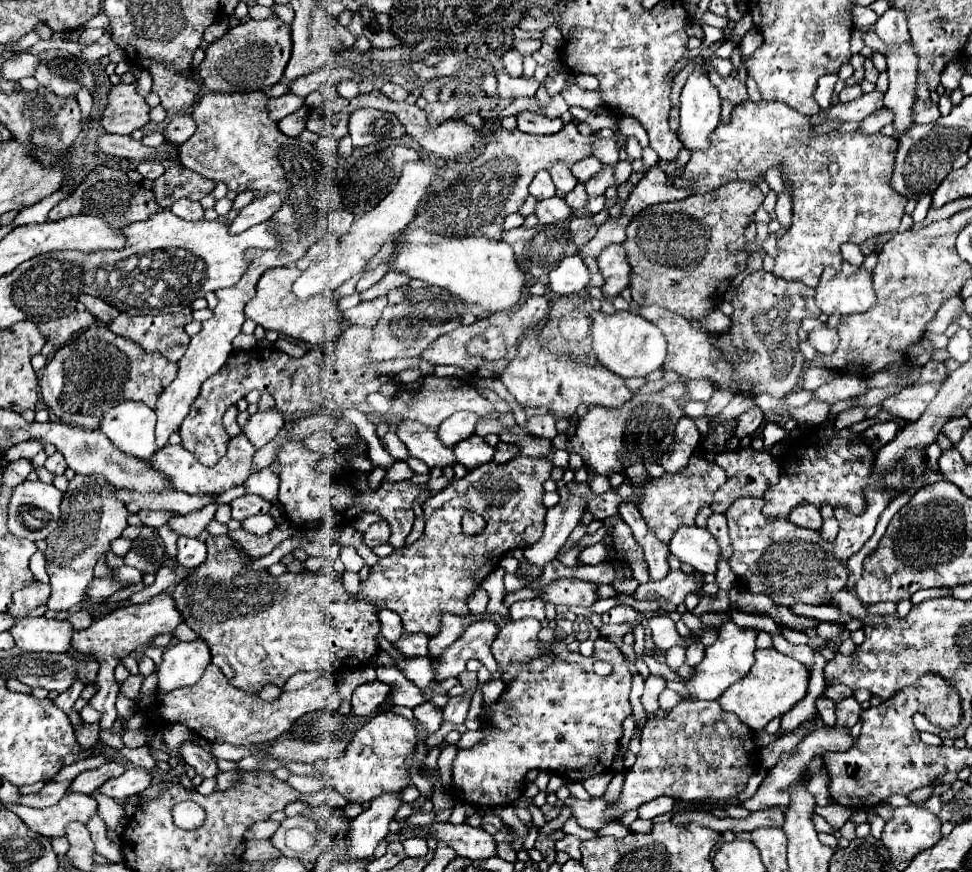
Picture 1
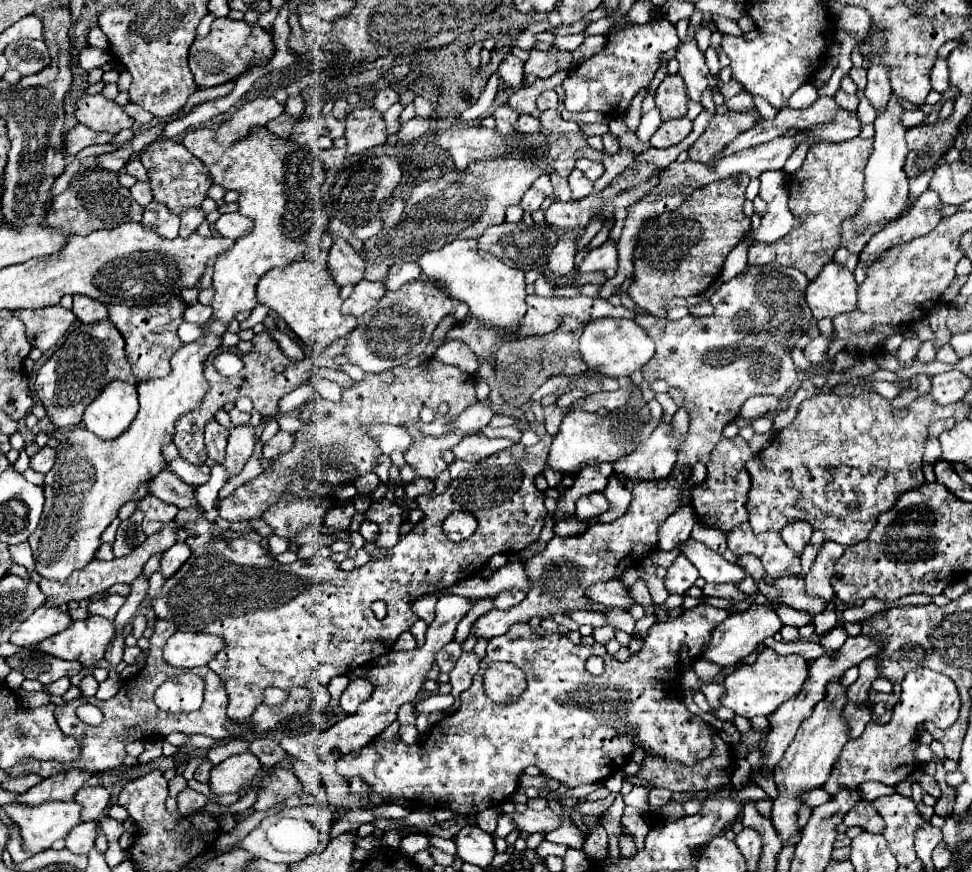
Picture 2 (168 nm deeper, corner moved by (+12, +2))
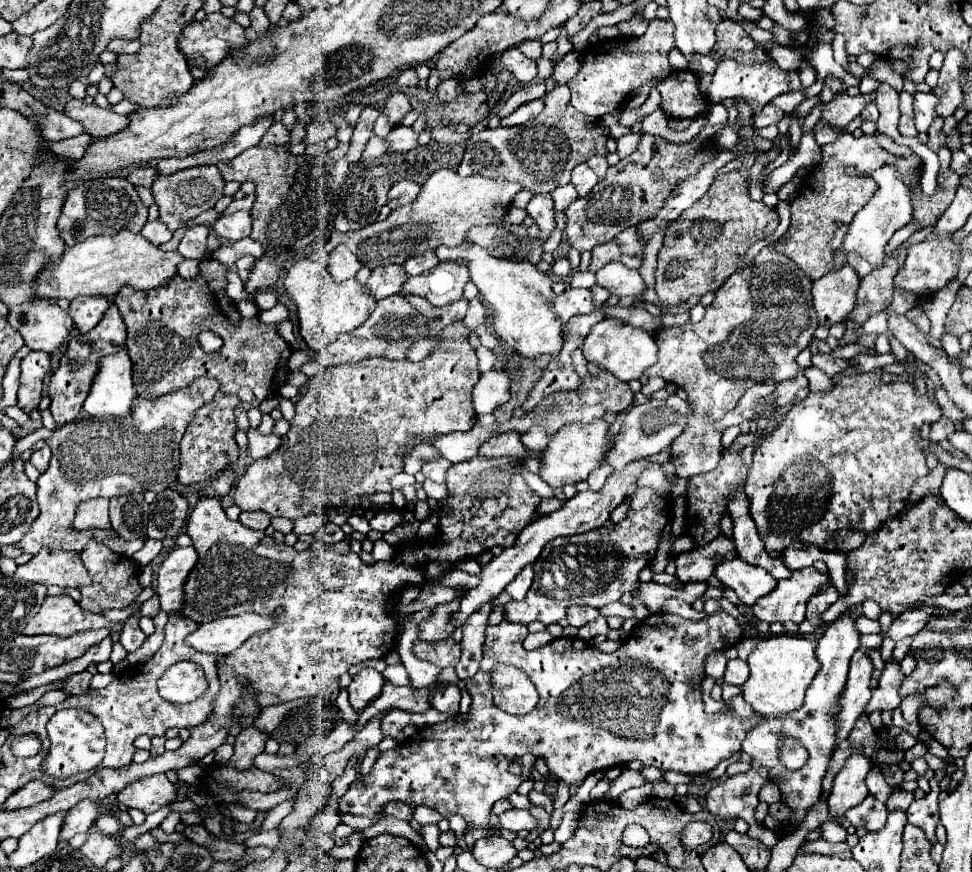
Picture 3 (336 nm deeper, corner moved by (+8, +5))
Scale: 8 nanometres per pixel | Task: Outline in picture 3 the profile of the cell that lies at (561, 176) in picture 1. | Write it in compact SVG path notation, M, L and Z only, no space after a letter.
M566 184L566 186L560 186L558 190L554 190L552 198L554 198L554 208L564 212L564 208L578 198L578 192L574 190L574 184Z

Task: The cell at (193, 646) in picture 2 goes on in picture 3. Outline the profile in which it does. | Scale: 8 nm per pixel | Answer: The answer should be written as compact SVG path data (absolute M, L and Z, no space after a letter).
M242 614L236 618L218 618L208 624L200 624L186 636L186 644L198 652L226 656L240 648L252 634L264 632L272 626L270 618L258 614Z

